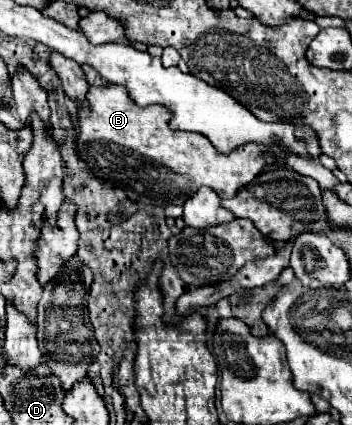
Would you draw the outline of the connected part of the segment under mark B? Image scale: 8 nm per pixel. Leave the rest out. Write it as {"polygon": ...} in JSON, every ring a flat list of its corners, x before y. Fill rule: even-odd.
{"polygon":[[91,85,87,107,77,111,79,157,93,169,95,177,123,189,131,201,159,207,183,205,201,185,211,187,219,197,233,197,239,187,253,181,273,161,265,155,265,147,257,143,247,143,223,155,201,133,169,129,169,117,169,111,161,105,145,109,133,105,127,89,121,85]]}

